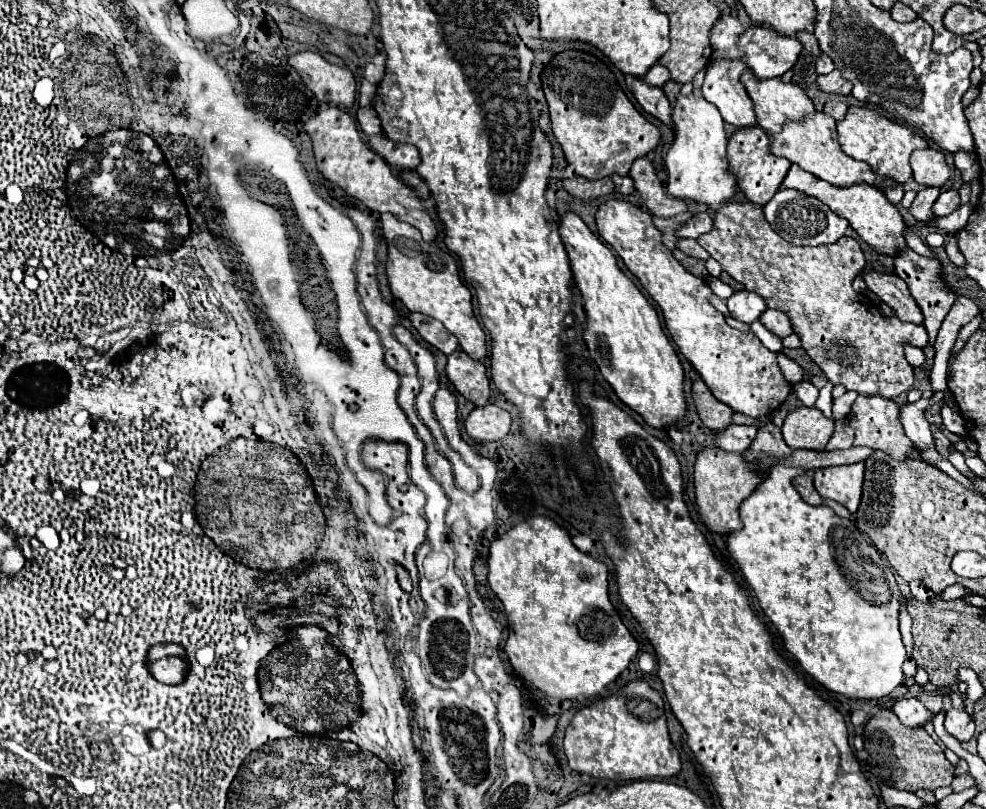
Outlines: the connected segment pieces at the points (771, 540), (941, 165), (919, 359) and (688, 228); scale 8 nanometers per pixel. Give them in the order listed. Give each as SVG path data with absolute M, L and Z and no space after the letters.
M774 466L768 476L764 478L764 482L756 488L756 492L750 494L742 506L740 506L740 520L742 520L742 530L736 530L732 534L728 534L728 552L732 554L732 558L738 562L746 582L750 584L750 588L754 590L764 614L772 620L772 624L776 626L778 634L784 640L786 650L800 662L800 666L822 686L826 686L828 690L834 690L838 694L844 694L848 698L884 698L888 696L904 678L902 674L902 664L906 660L906 650L902 644L902 636L898 630L898 608L900 608L900 590L896 584L896 574L894 570L888 566L886 556L882 556L882 552L878 552L878 548L874 548L874 544L868 542L868 538L860 532L860 528L852 522L852 520L842 520L840 516L834 514L832 508L828 506L810 506L806 504L796 488L792 486L792 478L802 474L802 468L786 468L786 466Z
M926 148L914 150L910 156L910 164L914 170L914 180L922 186L938 186L942 188L950 178L950 168L946 164L944 152Z
M906 344L904 352L906 352L906 360L908 360L912 366L916 366L916 368L922 368L922 366L924 366L924 352L922 352L922 348L912 346L912 344Z
M708 212L694 214L676 234L678 234L680 238L698 238L698 236L702 236L702 234L706 234L706 232L710 232L710 230L714 228L712 222L714 222L714 220L712 220L712 216L710 216Z

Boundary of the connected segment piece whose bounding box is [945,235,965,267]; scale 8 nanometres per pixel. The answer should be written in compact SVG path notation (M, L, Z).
M954 235L945 245L945 250L946 253L948 254L948 257L955 265L959 267L965 266L965 258L958 248L958 244L956 242L956 239L954 238Z

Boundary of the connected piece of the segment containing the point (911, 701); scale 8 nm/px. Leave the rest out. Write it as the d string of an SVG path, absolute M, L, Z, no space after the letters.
M904 698L904 700L896 700L892 706L894 714L900 718L902 724L906 726L918 726L924 724L932 714L930 710L926 710L926 706L918 700L918 698Z

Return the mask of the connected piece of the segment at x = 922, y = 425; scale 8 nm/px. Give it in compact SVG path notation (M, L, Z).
M934 393L933 397L920 398L918 402L906 404L906 406L900 410L900 422L902 422L904 432L906 432L906 436L912 440L912 444L914 444L916 450L936 448L934 434L932 434L932 430L930 430L928 420L924 418L924 410L926 410L928 406L940 402L943 398L943 393Z

